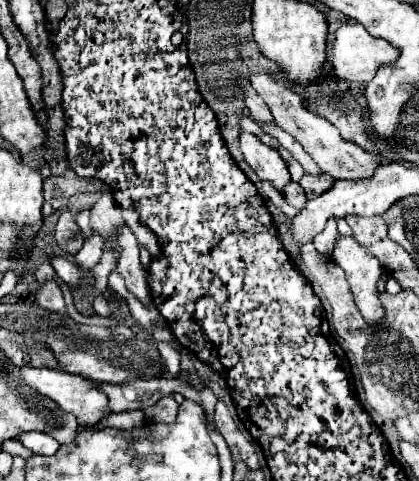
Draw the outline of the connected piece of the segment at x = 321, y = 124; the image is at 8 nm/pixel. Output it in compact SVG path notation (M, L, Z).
M256 69L250 81L252 81L252 87L256 89L256 93L270 107L276 125L280 125L286 133L290 133L304 147L304 151L318 163L318 167L324 173L332 175L334 179L344 179L344 181L368 179L368 177L372 177L374 169L378 169L384 163L392 163L392 157L390 159L380 159L378 155L372 155L372 153L364 151L356 143L342 139L340 131L328 119L324 119L320 115L314 115L312 111L306 109L302 95L296 95L294 89L288 87L288 83L284 79L276 79L276 77L260 73L260 69Z

